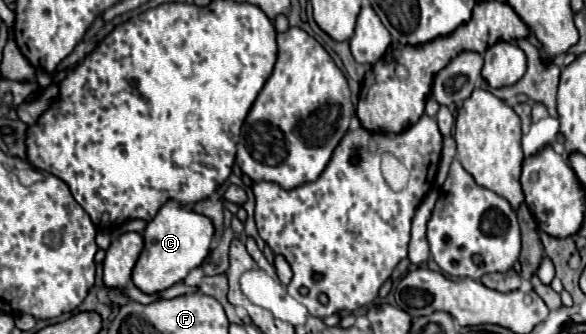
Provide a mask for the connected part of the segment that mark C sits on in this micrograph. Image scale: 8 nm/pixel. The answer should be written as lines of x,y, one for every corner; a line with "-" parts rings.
167,202
143,230
145,246
133,268
133,284
147,294
155,294
171,288
177,282
183,282
193,268
199,268
207,262
213,234
215,226
211,218
197,214
195,210
187,210
179,202

